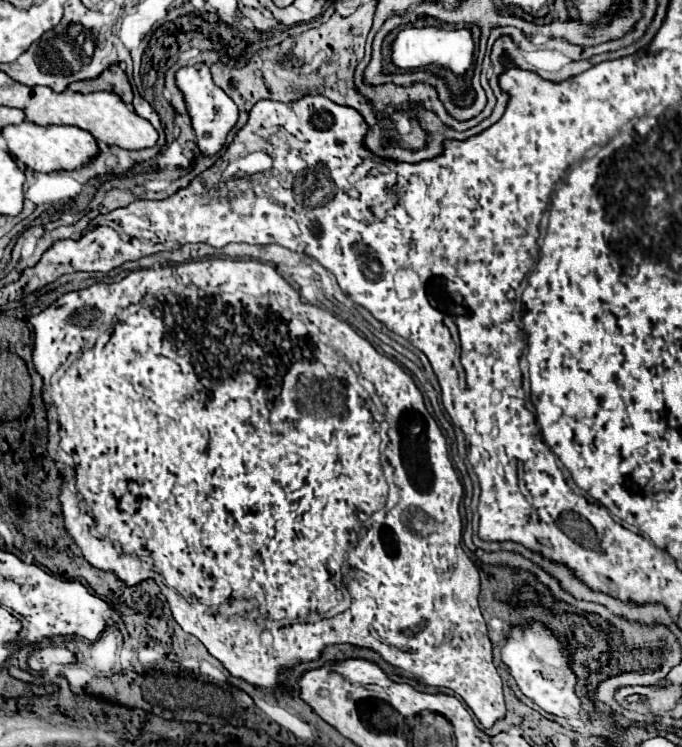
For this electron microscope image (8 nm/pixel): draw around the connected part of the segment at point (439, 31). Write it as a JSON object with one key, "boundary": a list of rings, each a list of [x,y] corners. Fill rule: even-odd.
{"boundary":[[[407,26],[399,30],[395,40],[391,42],[391,62],[399,70],[415,70],[415,68],[425,68],[431,64],[439,64],[445,70],[451,70],[453,74],[467,74],[473,70],[473,52],[475,52],[475,42],[471,28],[443,28],[443,26]]]}

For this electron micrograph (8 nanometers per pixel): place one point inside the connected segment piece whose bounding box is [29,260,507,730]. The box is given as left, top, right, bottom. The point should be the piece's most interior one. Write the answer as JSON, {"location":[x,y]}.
{"location":[294,445]}

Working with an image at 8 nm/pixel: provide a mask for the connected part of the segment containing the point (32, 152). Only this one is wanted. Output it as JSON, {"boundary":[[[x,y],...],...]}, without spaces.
{"boundary":[[[25,120],[19,126],[5,126],[3,138],[7,140],[7,148],[11,150],[11,154],[35,172],[77,170],[83,164],[91,162],[99,150],[95,138],[77,126],[39,126]]]}

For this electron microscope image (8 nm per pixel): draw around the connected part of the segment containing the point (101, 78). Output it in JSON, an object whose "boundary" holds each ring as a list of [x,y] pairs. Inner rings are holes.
{"boundary":[[[117,64],[109,66],[97,78],[79,80],[79,82],[69,84],[69,90],[81,92],[81,94],[89,94],[89,92],[97,92],[97,90],[107,90],[107,92],[119,94],[125,104],[131,104],[131,100],[133,100],[133,92],[131,92],[131,84],[127,80],[127,74]]]}

